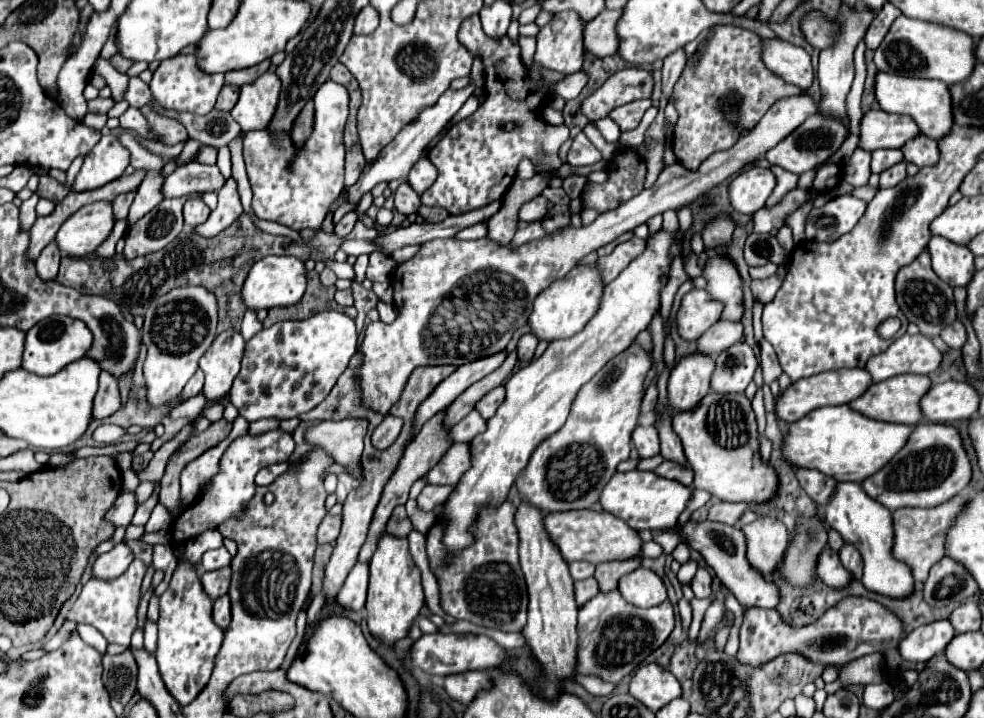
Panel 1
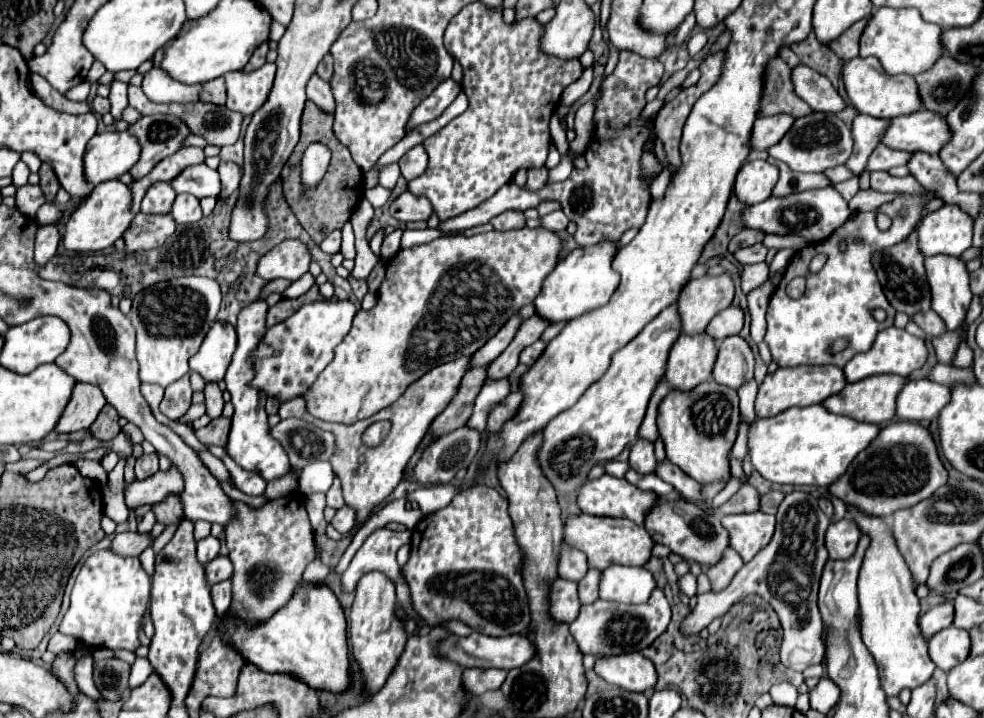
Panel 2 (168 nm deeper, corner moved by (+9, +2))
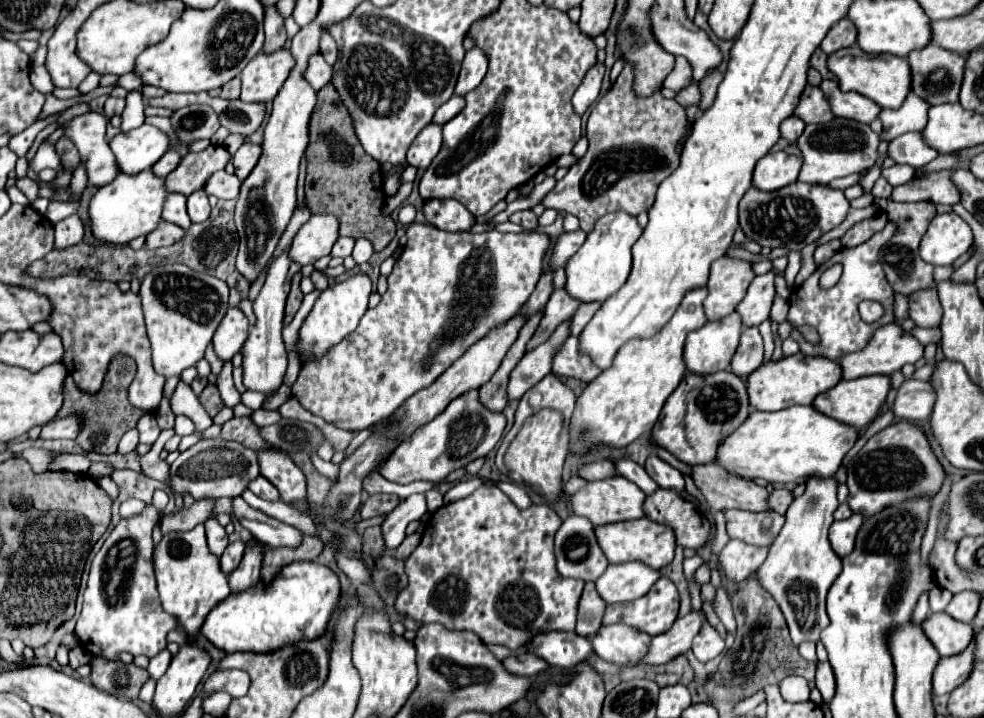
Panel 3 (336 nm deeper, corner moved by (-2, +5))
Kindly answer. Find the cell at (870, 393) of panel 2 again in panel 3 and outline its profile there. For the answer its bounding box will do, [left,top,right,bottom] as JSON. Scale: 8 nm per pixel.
[813,376,889,428]

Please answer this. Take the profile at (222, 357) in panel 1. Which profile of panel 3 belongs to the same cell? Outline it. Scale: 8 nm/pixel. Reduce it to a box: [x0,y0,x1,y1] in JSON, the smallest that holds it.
[213,308,249,362]

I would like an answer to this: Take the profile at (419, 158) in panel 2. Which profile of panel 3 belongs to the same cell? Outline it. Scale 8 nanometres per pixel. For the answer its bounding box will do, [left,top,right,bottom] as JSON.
[407,122,443,170]

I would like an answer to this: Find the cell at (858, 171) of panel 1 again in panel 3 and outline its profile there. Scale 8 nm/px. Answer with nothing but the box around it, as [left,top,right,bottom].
[879,96,929,140]

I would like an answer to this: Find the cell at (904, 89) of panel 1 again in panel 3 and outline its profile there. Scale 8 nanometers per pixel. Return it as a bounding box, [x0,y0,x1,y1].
[827,46,911,108]

